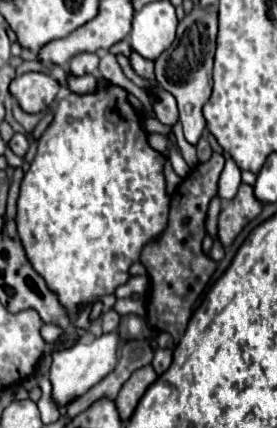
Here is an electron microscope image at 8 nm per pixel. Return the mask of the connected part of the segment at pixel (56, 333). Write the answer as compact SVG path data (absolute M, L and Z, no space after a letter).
M44 324L42 326L42 338L46 340L46 342L56 342L60 336L64 334L64 330L60 328L60 326L56 326L56 324Z

